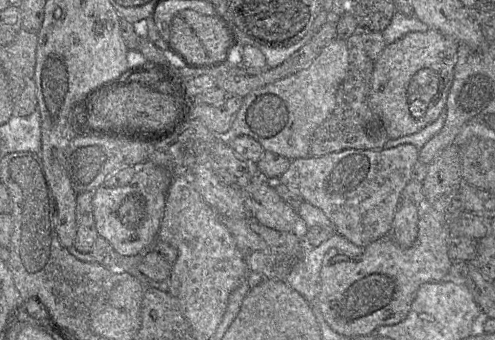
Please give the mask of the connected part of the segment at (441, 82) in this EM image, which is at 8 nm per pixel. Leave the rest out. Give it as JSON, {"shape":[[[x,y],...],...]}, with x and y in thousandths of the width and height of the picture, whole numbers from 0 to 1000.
{"shape":[[[883,88],[828,94],[782,132],[756,185],[745,312],[772,353],[784,403],[830,397],[877,359],[901,318],[921,191],[960,194],[960,162],[964,153],[941,126],[925,126],[915,109]]]}

